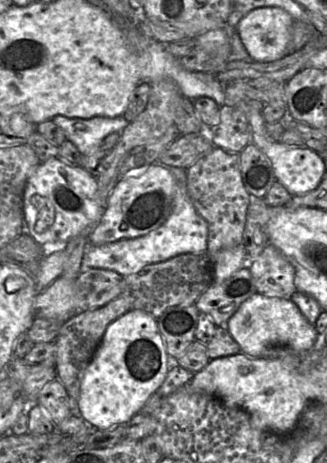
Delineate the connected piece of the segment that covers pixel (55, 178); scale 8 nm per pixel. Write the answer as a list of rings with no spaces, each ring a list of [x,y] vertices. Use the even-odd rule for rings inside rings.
[[[60,158],[41,162],[29,178],[23,195],[25,231],[42,246],[47,242],[68,242],[87,226],[98,224],[102,208],[98,202],[97,178],[86,169]]]

